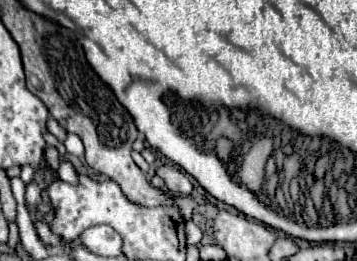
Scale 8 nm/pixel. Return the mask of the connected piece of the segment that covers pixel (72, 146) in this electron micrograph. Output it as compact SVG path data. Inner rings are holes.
M67 135L67 139L65 139L65 149L67 149L67 153L71 153L71 155L83 157L83 143L81 143L81 139L79 139L77 135Z

